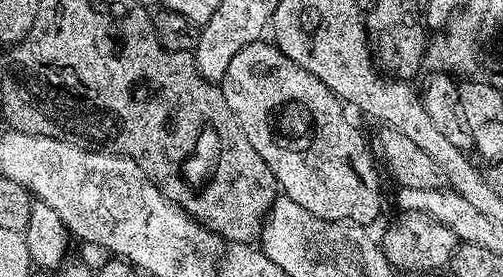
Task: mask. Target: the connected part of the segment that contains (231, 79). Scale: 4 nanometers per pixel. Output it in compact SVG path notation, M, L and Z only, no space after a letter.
M259 40L236 52L221 78L220 89L222 100L230 109L238 129L260 160L268 164L275 183L285 197L296 200L300 208L308 208L312 216L320 216L324 220L352 222L365 227L377 220L382 210L378 174L362 163L358 146L350 135L350 126L342 115L343 103L319 78L288 60L288 56L281 54L277 46Z

